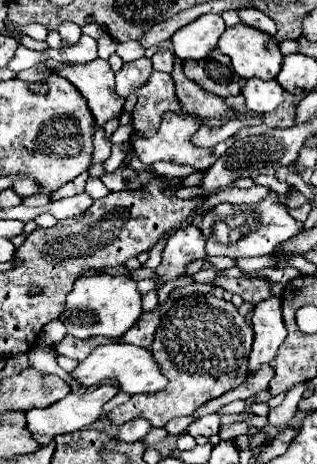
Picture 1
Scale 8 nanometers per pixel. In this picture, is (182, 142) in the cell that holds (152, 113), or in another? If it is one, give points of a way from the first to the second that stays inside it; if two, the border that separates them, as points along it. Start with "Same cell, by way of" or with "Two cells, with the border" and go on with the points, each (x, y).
Two cells, with the border (134, 137), (148, 138), (152, 137), (152, 135), (155, 135), (157, 133), (157, 130), (160, 128), (163, 116), (166, 113), (186, 113)

